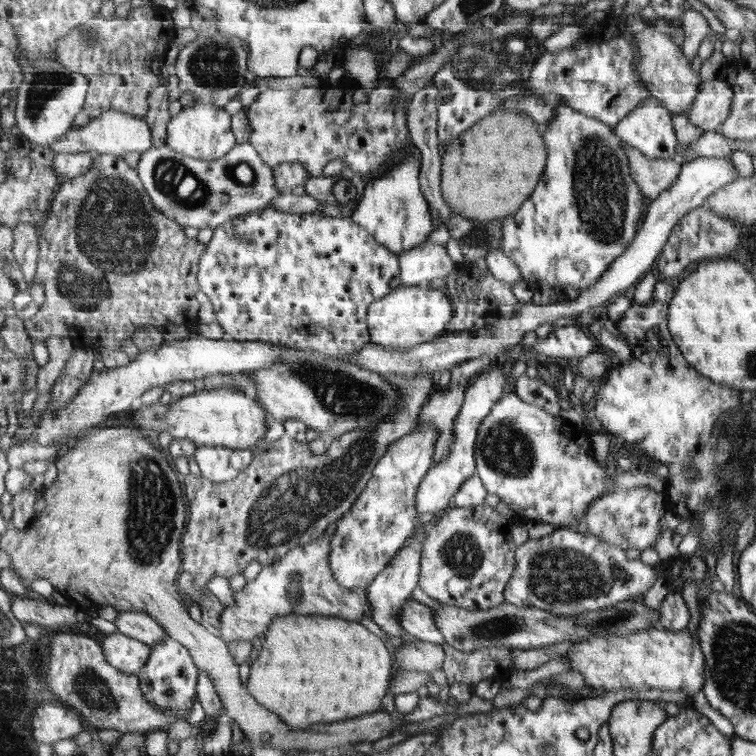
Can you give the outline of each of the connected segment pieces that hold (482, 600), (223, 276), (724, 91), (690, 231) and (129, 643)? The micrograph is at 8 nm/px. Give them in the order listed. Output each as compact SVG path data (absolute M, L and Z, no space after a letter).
M477 503L477 505L473 505L471 507L457 507L452 505L445 512L438 515L438 520L432 524L427 540L424 542L419 586L420 595L433 603L449 603L474 611L494 609L495 607L500 606L500 604L505 603L505 587L508 586L509 579L511 579L513 573L515 573L516 552L518 549L517 544L515 544L515 540L513 540L513 536L511 536L511 530L513 530L512 524L513 522L510 519L507 519L503 513L500 514L497 510L495 510L495 507L485 505L484 503Z
M274 207L263 211L245 214L237 219L215 229L213 238L207 243L208 250L201 258L198 284L205 293L216 315L217 323L224 330L225 336L237 341L263 341L267 343L283 343L292 349L298 349L300 355L313 354L329 356L338 361L341 356L355 356L371 341L368 326L369 307L373 302L381 300L384 296L401 287L400 258L396 253L390 252L383 244L379 244L359 224L349 218L333 218L324 216L320 212L313 213L283 213Z
M717 77L705 81L701 83L701 91L687 116L701 130L721 132L723 123L731 113L733 97L735 97L733 86L727 84L725 80Z
M705 205L696 207L681 219L669 237L664 252L660 255L658 270L667 281L683 274L691 264L703 264L709 260L729 259L729 256L739 248L743 230L735 222L721 217Z
M121 632L100 638L109 665L127 675L138 675L151 656L153 647Z

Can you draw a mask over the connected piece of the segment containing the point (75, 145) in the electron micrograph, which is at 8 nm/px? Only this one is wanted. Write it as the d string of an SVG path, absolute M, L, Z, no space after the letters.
M113 110L104 112L101 116L91 120L89 125L79 127L79 129L69 129L65 135L61 136L61 139L55 141L51 148L59 154L90 152L122 157L130 152L147 152L152 147L151 136L152 132L147 118L139 118L133 114Z

